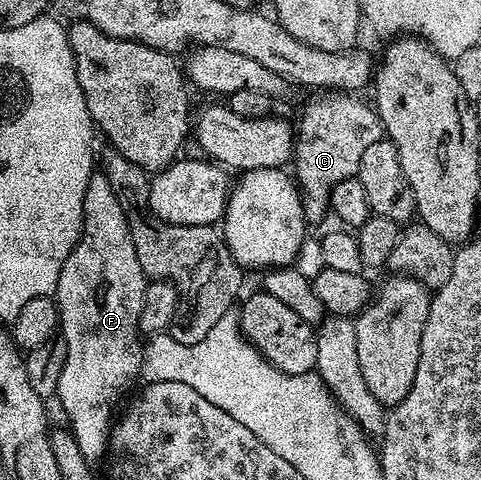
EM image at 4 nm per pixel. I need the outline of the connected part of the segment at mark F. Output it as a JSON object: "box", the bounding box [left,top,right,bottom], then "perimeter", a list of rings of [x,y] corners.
{"box":[53,172,148,460],"perimeter":[[[96,172],[85,190],[83,234],[61,268],[53,295],[59,308],[59,330],[67,349],[57,402],[63,405],[66,425],[77,440],[77,448],[81,448],[81,456],[88,460],[104,457],[113,425],[111,405],[134,378],[140,377],[143,346],[139,321],[148,281],[141,260],[137,260],[125,212],[113,188],[109,188],[109,180]]]}

